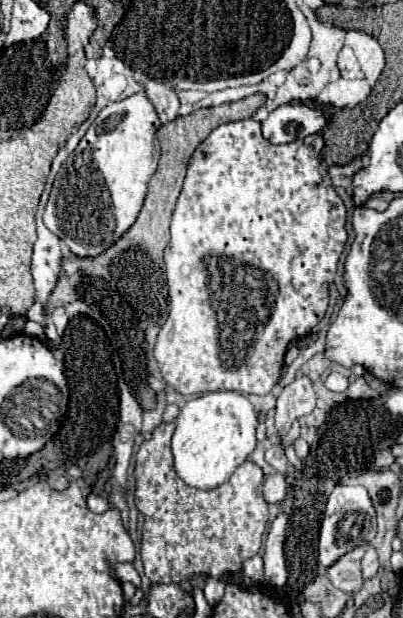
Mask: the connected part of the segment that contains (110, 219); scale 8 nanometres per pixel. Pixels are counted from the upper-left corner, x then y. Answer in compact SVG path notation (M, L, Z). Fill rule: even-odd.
M145 92L133 94L121 102L113 102L105 106L93 124L89 126L87 134L81 138L77 148L67 156L63 166L59 168L53 190L49 194L43 222L45 226L57 234L73 254L85 258L85 256L97 256L107 246L111 246L117 238L121 238L135 222L143 200L147 192L147 182L153 176L159 160L159 142L157 142L157 128L161 126L159 116L145 96Z

